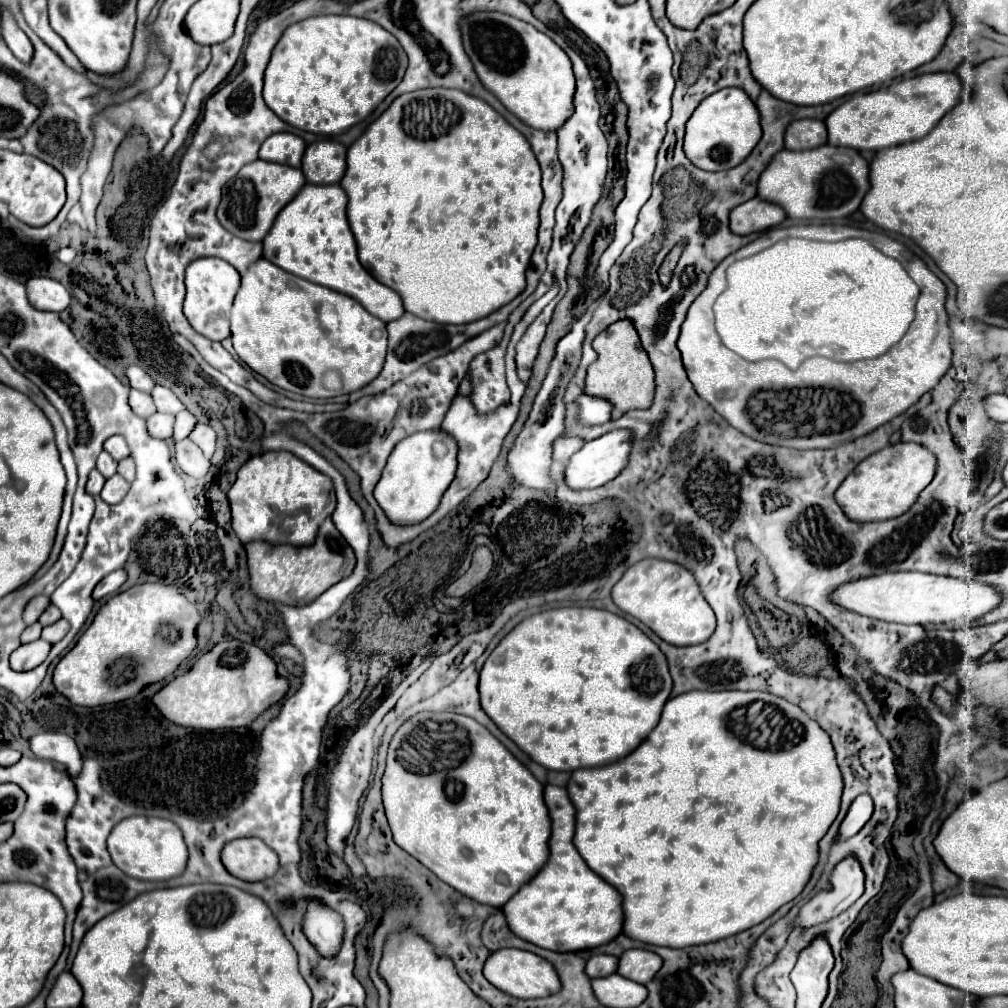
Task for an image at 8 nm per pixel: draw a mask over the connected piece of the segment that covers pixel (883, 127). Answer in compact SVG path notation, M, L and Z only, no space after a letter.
M954 72L922 74L872 92L856 92L840 104L824 122L830 146L850 146L854 150L882 150L926 136L938 120L952 110L962 92L962 82Z

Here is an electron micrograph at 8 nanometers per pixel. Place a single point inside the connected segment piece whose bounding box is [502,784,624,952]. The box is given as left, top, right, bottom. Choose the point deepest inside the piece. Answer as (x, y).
(566, 907)

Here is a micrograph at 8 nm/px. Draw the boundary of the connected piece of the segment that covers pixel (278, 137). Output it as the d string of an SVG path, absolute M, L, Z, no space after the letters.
M278 132L264 140L258 156L266 162L278 162L278 164L288 164L292 168L300 168L304 148L306 144L300 136L290 132Z

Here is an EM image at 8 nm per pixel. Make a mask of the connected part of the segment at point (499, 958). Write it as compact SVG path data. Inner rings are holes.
M502 948L502 950L492 952L484 964L484 976L498 990L502 990L514 998L520 998L520 1000L544 998L544 996L552 996L554 992L560 990L560 980L558 980L556 970L552 968L552 964L532 952L518 950L518 948Z

